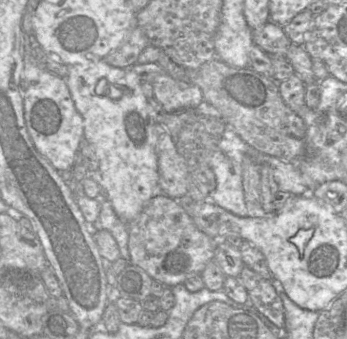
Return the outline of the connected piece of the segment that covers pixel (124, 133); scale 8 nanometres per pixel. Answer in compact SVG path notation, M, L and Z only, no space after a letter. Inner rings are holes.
M89 54L89 60L97 61L87 65L68 66L69 72L66 84L77 111L83 118L84 142L94 149L98 161L99 171L103 179L104 193L111 203L117 216L125 223L131 222L142 211L143 207L156 195L164 194L159 188L158 156L156 152L156 120L155 113L143 92L140 77L131 68L113 67ZM100 80L105 80L111 89L126 88L119 98L107 94L97 95L96 86Z

